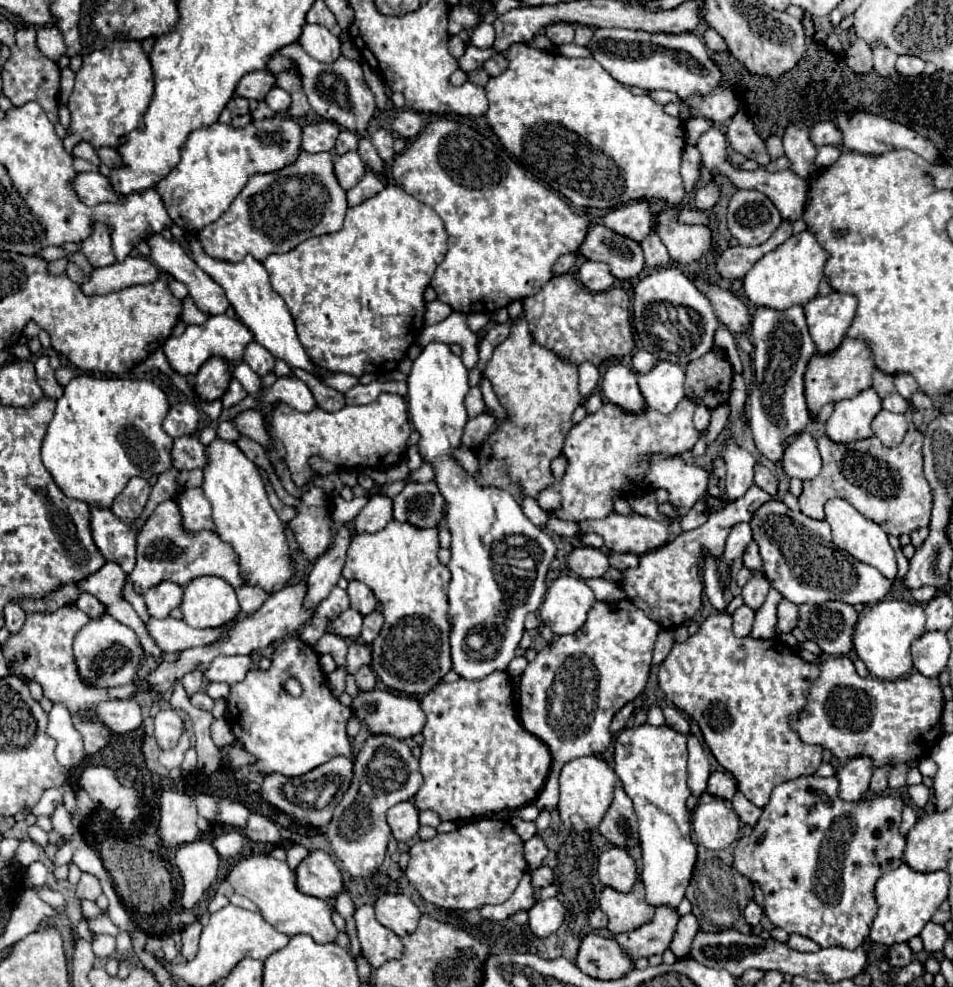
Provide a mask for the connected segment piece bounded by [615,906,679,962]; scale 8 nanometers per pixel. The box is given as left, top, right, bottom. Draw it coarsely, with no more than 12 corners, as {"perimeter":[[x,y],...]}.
{"perimeter":[[655,908],[649,924],[617,934],[633,962],[663,954],[669,948],[677,912]]}

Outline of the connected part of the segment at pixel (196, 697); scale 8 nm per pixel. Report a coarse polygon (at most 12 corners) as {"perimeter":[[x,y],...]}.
{"perimeter":[[205,690],[191,694],[191,704],[201,710],[211,710],[213,700]]}

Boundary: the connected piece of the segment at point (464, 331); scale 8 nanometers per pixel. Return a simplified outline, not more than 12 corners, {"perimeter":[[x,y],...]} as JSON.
{"perimeter":[[453,312],[447,320],[425,326],[417,338],[427,346],[435,336],[463,346],[463,364],[473,370],[477,334],[467,316]]}

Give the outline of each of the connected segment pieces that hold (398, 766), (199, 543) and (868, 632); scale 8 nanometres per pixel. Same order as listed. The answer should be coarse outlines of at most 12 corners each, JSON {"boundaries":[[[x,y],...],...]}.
{"boundaries":[[[369,734],[327,824],[343,872],[363,878],[387,854],[387,810],[423,786],[419,760]],[[175,498],[137,536],[137,592],[163,580],[219,576],[243,586],[239,562],[213,530],[187,534]],[[905,600],[873,604],[853,646],[869,674],[911,672],[925,612]]]}

